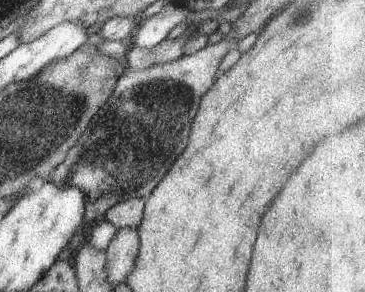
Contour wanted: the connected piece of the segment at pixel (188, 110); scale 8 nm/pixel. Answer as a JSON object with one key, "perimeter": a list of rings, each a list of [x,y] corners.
{"perimeter":[[[222,37],[215,45],[206,45],[193,55],[182,55],[178,60],[156,64],[146,70],[124,69],[108,102],[100,108],[94,120],[88,124],[78,144],[67,152],[66,160],[56,166],[50,180],[57,185],[80,188],[84,192],[84,225],[104,220],[105,212],[116,203],[130,199],[146,199],[156,184],[164,178],[168,169],[188,144],[188,134],[200,101],[218,79],[218,66],[232,48],[232,38]]]}

